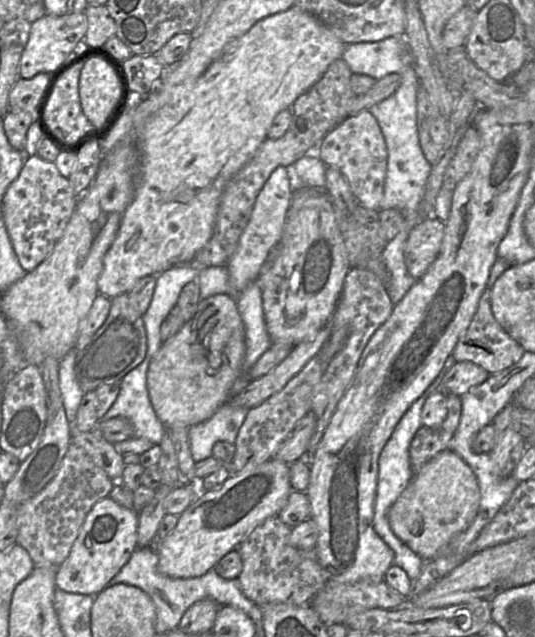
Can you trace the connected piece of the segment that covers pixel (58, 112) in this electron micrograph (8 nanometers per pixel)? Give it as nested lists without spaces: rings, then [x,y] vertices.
[[[77,63],[58,79],[44,111],[49,129],[68,143],[97,129],[83,113],[80,103],[79,78],[83,66],[84,63]]]

